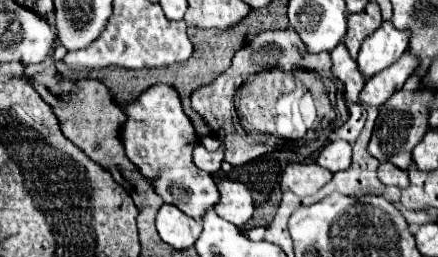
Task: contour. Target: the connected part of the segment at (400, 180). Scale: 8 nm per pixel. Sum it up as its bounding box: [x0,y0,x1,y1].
[379,163,409,189]

